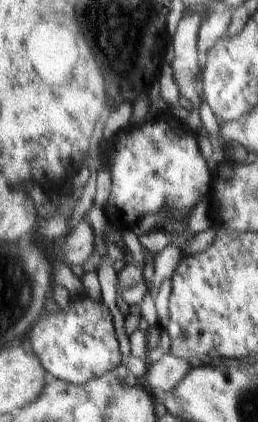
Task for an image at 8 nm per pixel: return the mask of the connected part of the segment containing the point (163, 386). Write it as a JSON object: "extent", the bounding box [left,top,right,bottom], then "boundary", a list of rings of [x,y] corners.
{"extent":[143,354,191,396],"boundary":[[[164,354],[161,359],[150,363],[143,379],[146,391],[155,396],[162,391],[170,392],[189,373],[191,366],[188,360],[175,357],[173,354]]]}

